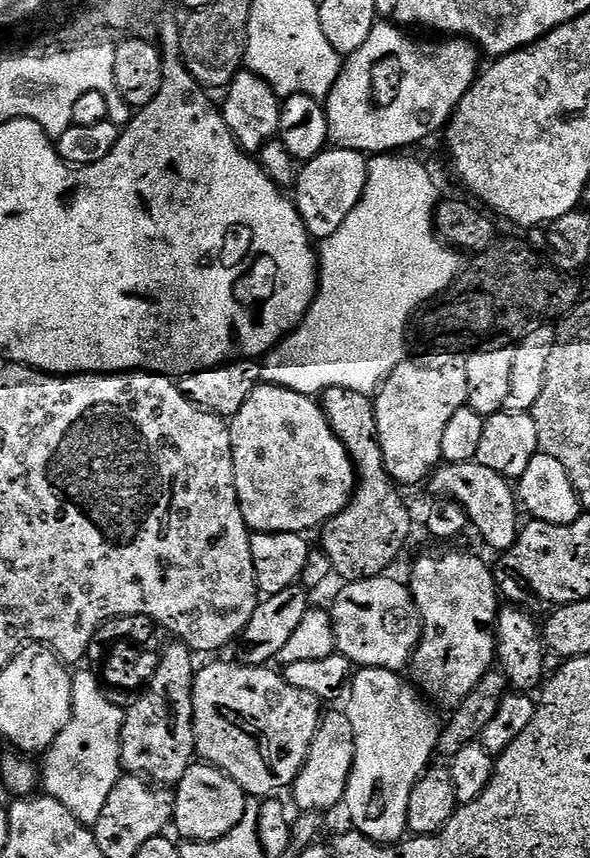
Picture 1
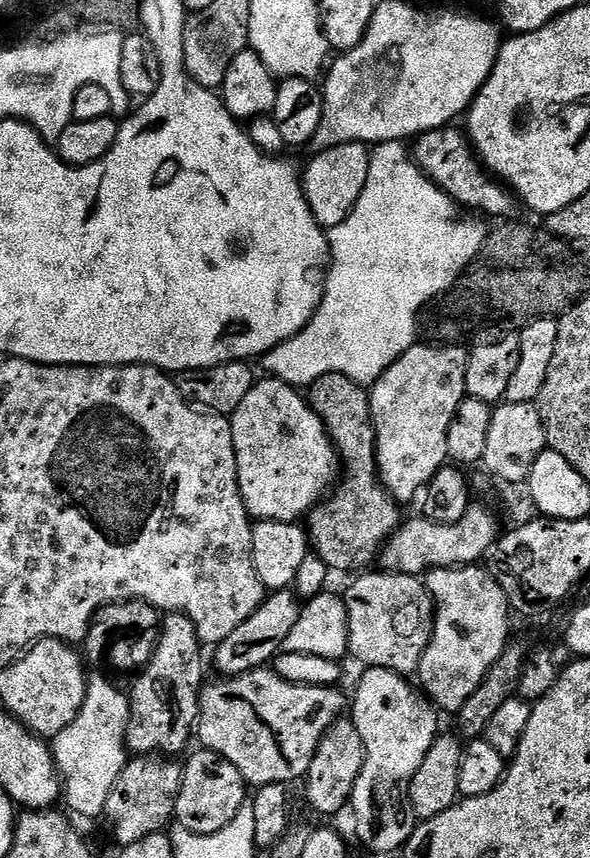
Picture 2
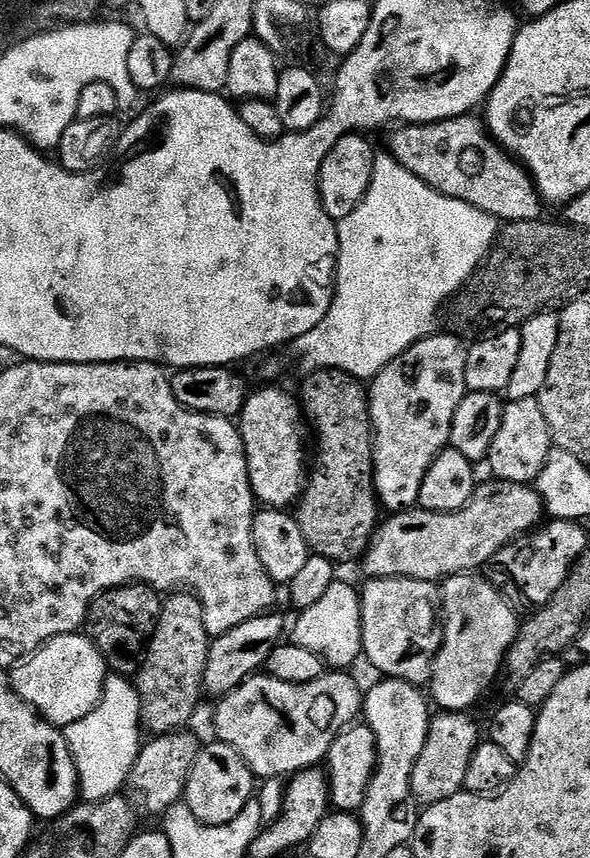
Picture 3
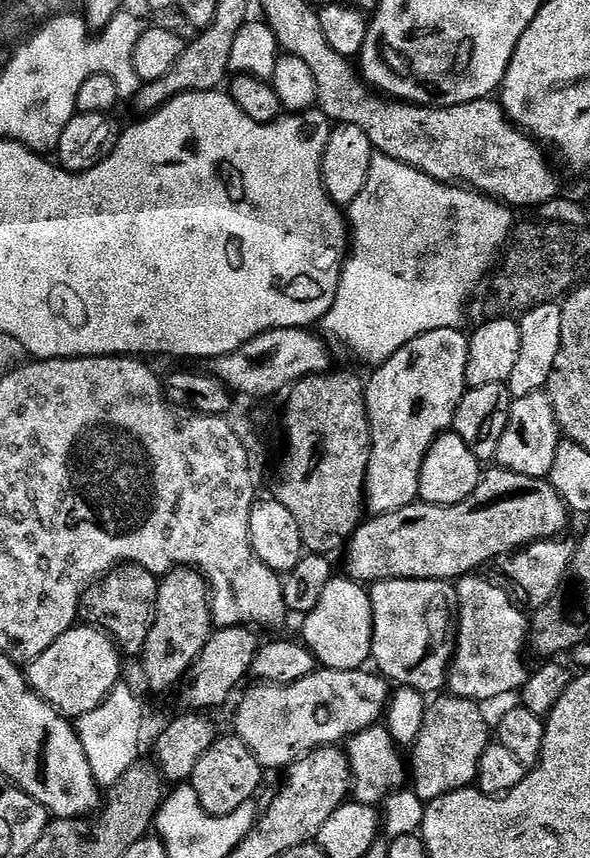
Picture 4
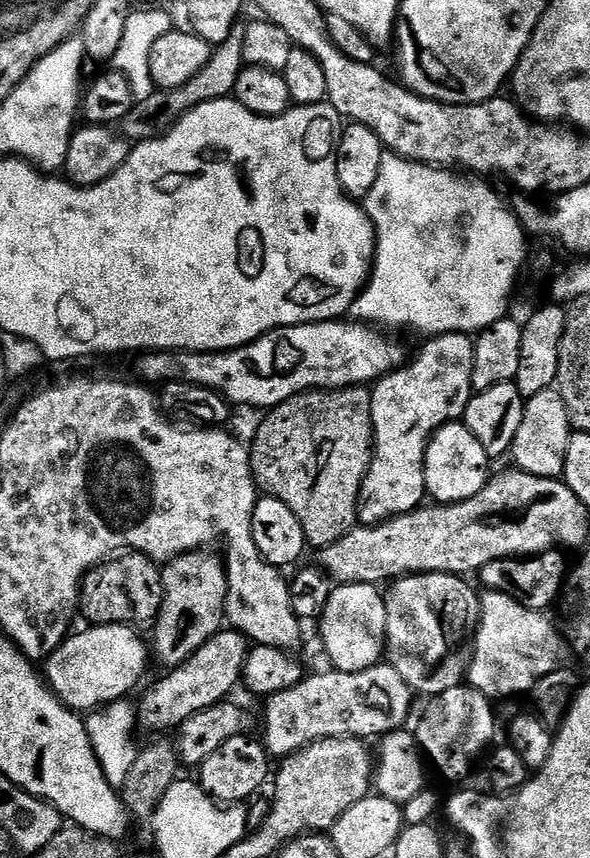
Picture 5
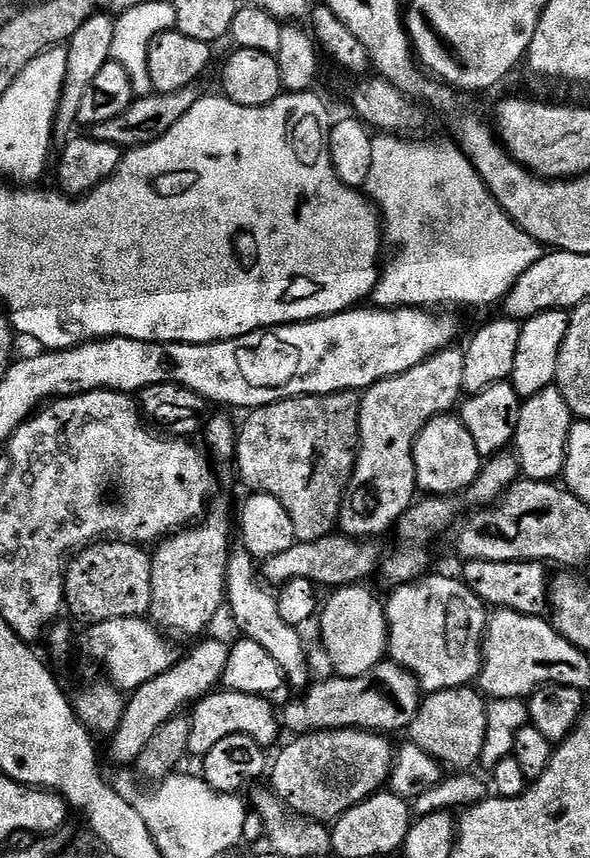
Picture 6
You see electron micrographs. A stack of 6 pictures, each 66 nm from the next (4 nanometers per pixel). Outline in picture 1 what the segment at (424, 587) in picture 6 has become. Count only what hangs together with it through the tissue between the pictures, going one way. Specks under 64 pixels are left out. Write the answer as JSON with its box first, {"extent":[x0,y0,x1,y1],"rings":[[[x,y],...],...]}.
{"extent":[330,574,420,673],"rings":[[[392,574],[375,576],[369,580],[353,580],[343,587],[332,608],[330,607],[336,652],[360,668],[385,668],[397,673],[407,669],[416,647],[420,645],[420,612],[416,609],[411,587],[405,581],[403,584],[402,581],[395,580]]]}

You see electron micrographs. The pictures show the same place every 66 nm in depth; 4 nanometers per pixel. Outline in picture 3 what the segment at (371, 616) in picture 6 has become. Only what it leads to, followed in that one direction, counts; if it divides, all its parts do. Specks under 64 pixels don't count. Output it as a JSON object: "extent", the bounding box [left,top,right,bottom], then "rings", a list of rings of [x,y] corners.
{"extent":[290,582,364,670],"rings":[[[343,582],[332,584],[319,602],[295,618],[296,625],[290,628],[291,643],[302,646],[302,650],[310,650],[329,669],[348,670],[356,659],[361,659],[364,644],[361,642],[360,595],[357,589]]]}

